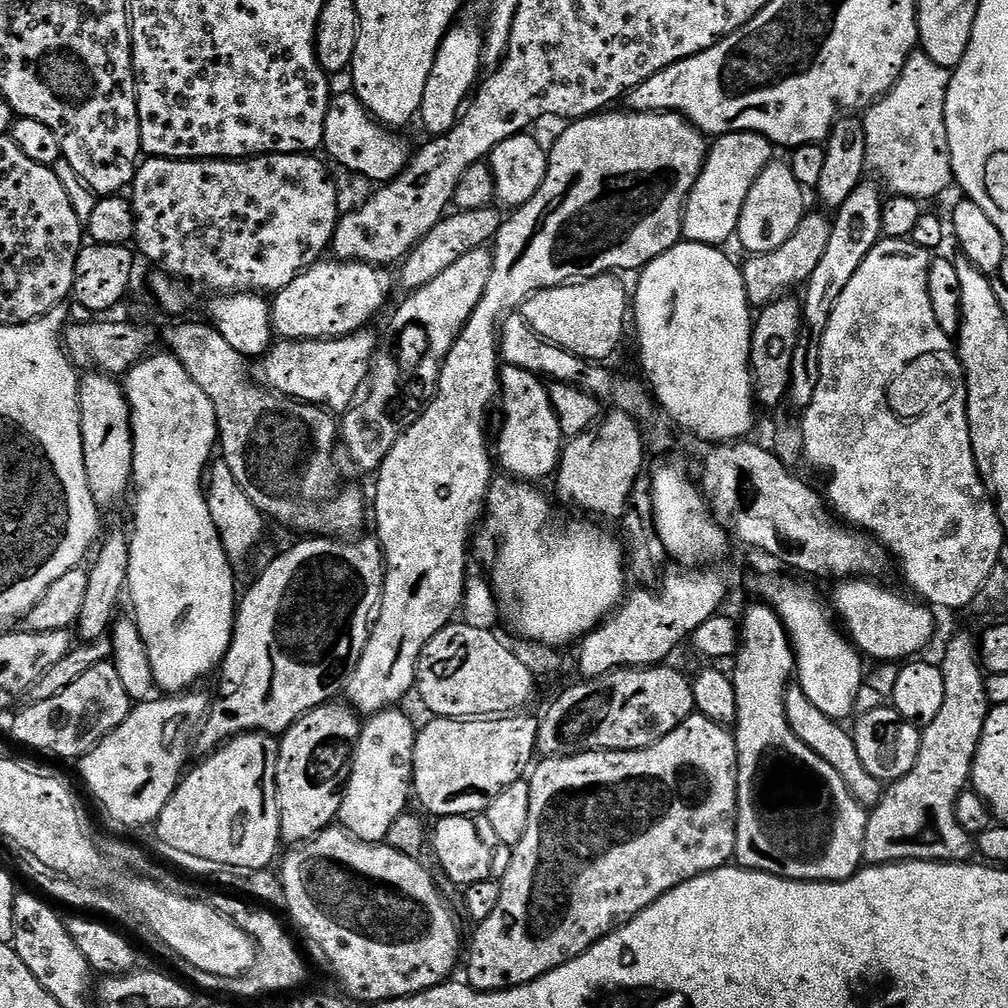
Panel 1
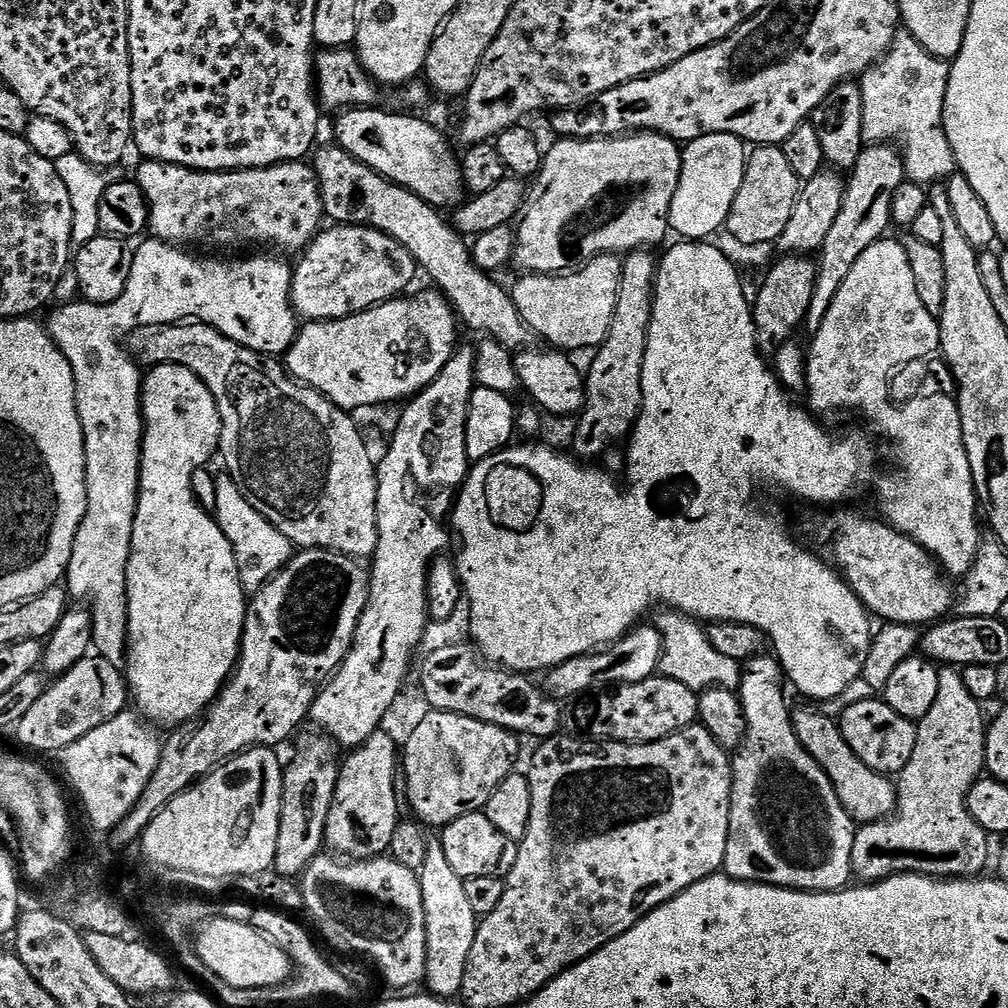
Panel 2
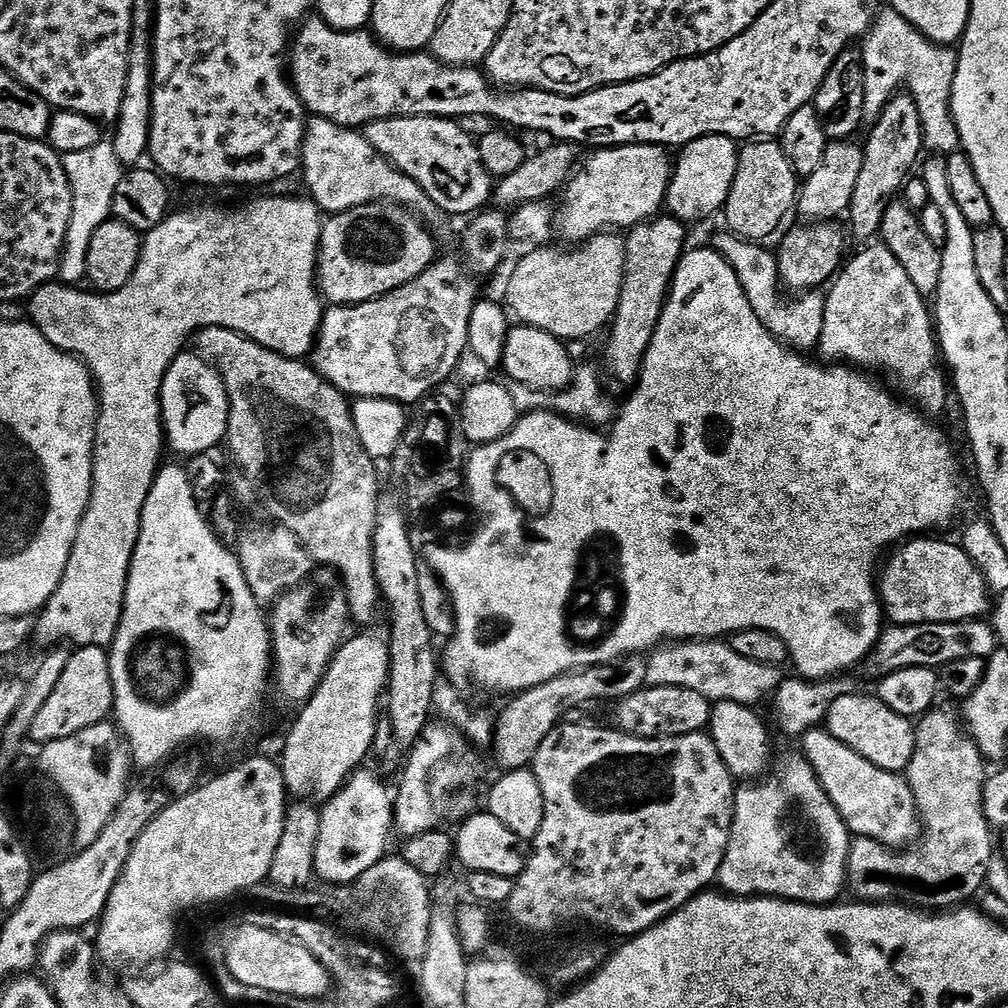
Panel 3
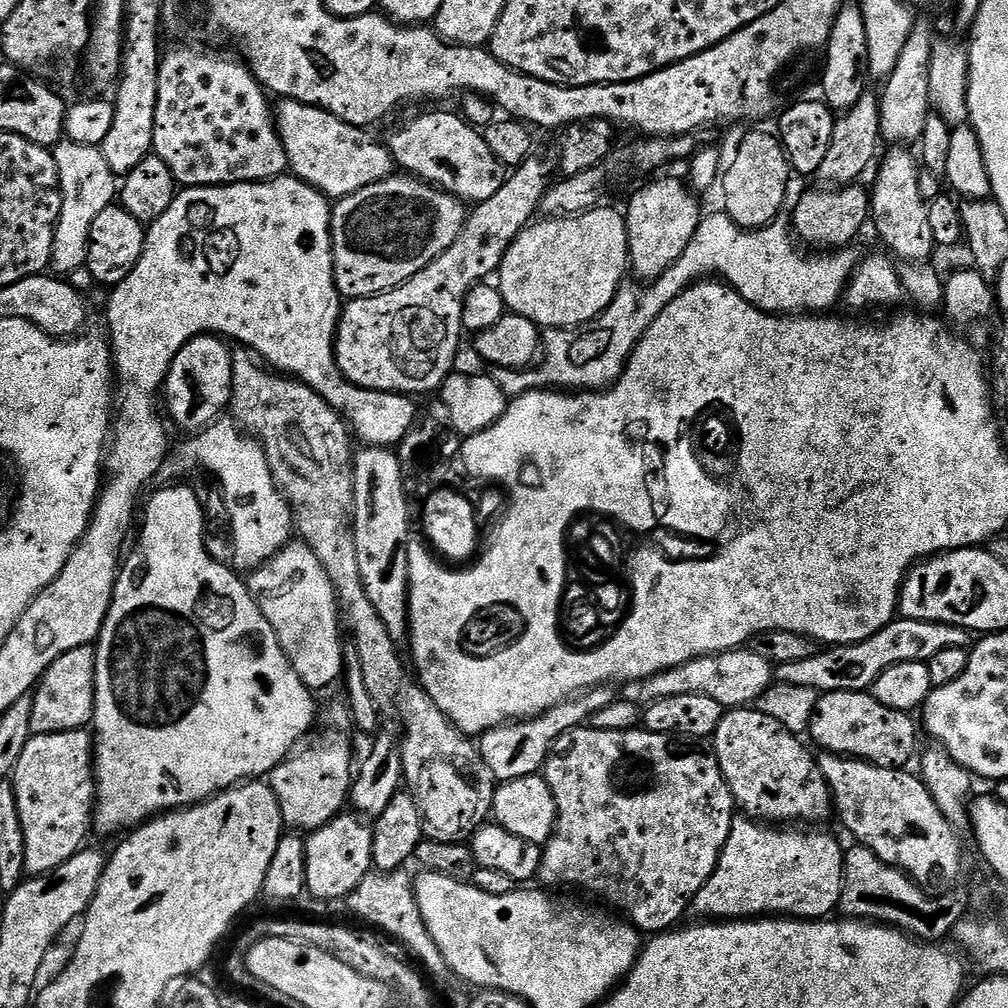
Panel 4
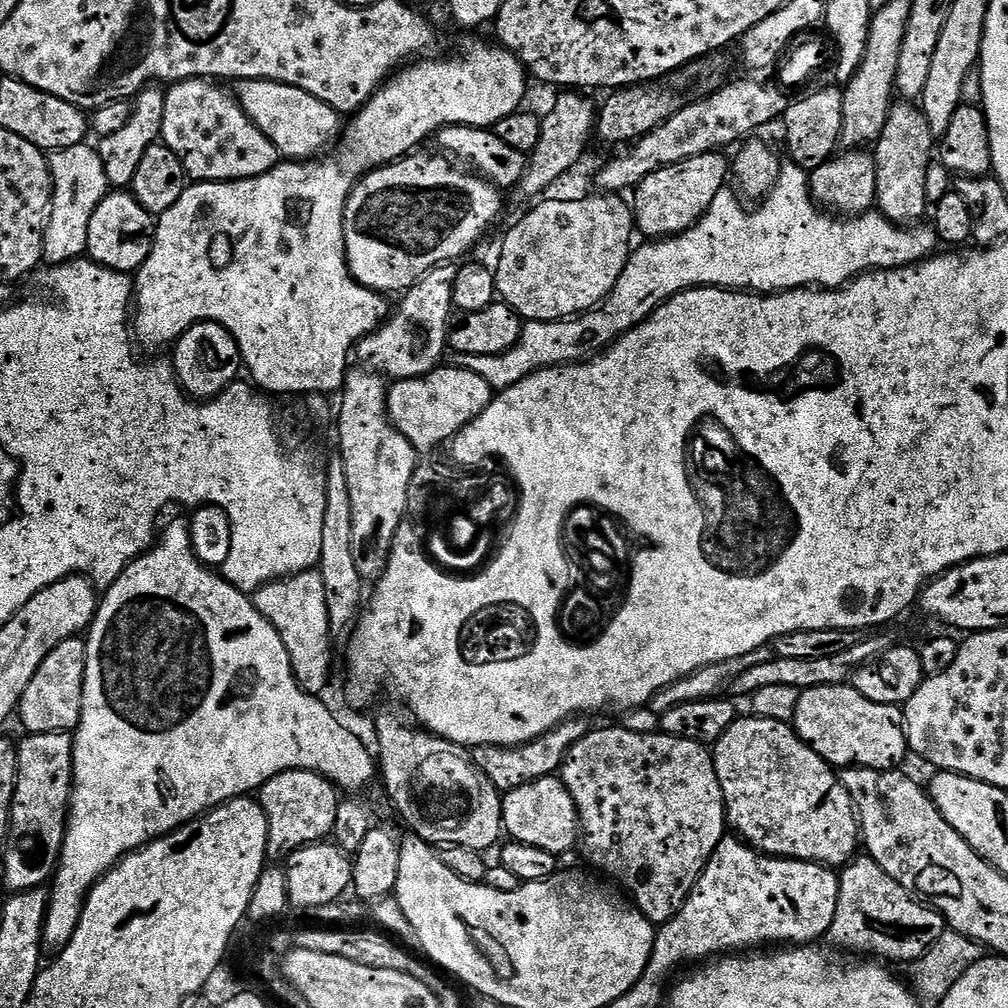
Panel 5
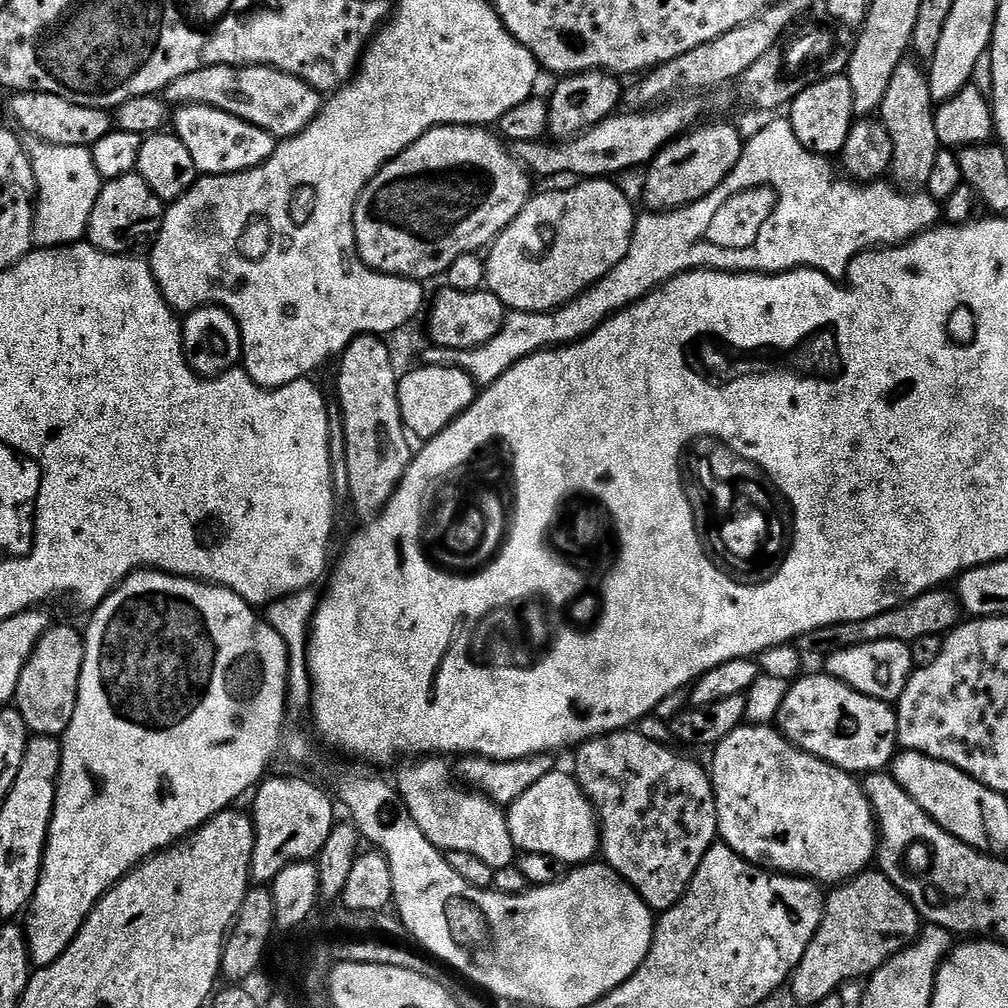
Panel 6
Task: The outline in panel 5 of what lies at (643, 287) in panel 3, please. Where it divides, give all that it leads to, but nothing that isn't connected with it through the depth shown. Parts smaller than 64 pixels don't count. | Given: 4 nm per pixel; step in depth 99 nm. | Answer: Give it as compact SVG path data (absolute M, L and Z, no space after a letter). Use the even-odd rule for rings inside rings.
M717 150L674 162L657 172L651 172L634 189L634 224L644 238L667 238L690 230L710 210L710 202L725 191L730 180L730 160Z

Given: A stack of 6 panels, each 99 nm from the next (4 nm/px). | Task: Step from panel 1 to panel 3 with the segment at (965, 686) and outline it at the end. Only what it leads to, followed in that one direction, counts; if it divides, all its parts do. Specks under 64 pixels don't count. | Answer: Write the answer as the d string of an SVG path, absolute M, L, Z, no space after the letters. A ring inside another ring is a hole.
M937 707L925 712L915 725L916 745L906 769L906 779L916 799L920 811L922 835L919 842L911 848L897 850L870 838L853 839L848 851L847 891L853 892L860 902L882 904L885 902L903 902L921 910L951 910L964 905L976 896L979 888L985 887L994 855L992 835L994 829L984 817L982 790L986 779L986 761L978 746L968 735L963 723L952 712Z

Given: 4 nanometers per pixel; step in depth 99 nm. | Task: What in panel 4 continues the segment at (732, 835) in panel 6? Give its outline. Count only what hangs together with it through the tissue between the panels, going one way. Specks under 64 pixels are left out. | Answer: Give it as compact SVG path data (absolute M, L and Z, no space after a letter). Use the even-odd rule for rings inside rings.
M755 707L725 711L710 744L730 786L732 799L743 815L761 822L824 822L820 820L833 815L832 792L826 778L822 778L817 757L808 753L802 741L778 719L758 712Z

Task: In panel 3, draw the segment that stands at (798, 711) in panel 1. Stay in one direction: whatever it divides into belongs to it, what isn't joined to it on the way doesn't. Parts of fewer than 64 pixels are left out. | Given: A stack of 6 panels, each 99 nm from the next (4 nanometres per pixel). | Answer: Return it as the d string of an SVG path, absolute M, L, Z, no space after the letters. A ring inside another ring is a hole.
M827 727L810 729L799 737L799 751L814 770L816 781L826 790L849 833L856 838L870 838L887 848L903 850L919 842L922 835L920 811L907 779L899 772L887 772L862 758L846 742L838 742Z

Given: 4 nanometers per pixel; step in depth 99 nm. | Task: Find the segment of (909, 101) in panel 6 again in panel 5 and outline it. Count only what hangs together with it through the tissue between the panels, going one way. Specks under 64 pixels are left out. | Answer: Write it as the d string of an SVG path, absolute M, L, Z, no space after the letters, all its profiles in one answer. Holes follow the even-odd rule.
M893 103L886 126L876 139L874 155L878 174L875 207L880 215L901 226L923 221L920 219L923 216L925 219L930 208L926 198L926 170L934 162L934 137L923 111L915 103Z

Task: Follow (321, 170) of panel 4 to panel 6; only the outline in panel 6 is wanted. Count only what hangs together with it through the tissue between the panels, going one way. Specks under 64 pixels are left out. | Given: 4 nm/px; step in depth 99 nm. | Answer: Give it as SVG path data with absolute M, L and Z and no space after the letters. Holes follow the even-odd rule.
M265 64L206 66L202 70L194 70L194 74L182 74L182 78L174 78L174 82L170 82L166 89L166 99L172 106L201 104L217 108L226 114L234 114L277 138L297 136L320 113L322 107L322 96L316 89L282 70L267 68Z

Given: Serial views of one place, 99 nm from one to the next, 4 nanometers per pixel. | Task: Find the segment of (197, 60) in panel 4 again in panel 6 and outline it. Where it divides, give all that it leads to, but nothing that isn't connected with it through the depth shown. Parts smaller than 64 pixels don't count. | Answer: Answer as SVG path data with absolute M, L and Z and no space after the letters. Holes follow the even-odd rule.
M186 104L177 107L174 124L175 120L176 136L182 138L182 142L190 150L197 173L206 176L232 176L235 172L257 168L272 157L278 143L277 137L266 130L210 106Z

